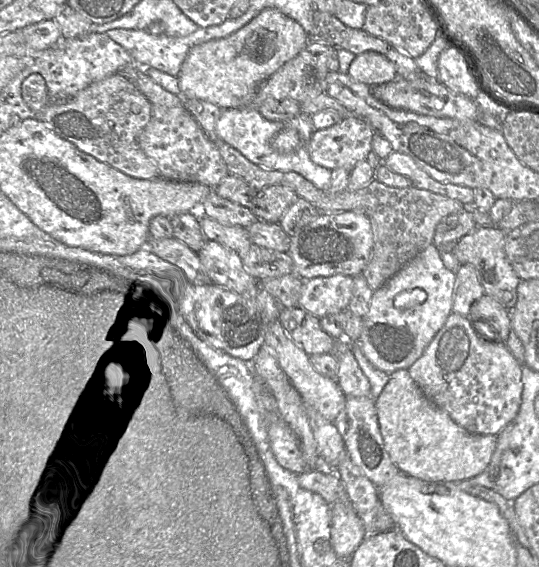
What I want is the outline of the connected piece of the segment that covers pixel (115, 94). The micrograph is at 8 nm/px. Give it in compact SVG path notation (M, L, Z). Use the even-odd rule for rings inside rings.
M33 73L24 79L21 95L26 105L35 113L36 119L47 124L60 137L74 144L82 152L93 156L118 171L136 179L150 180L160 177L156 164L143 152L139 145L139 135L151 119L151 103L125 76L115 73L94 82L64 104L51 104L45 79Z

